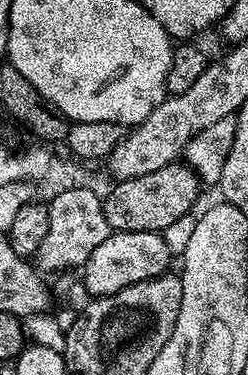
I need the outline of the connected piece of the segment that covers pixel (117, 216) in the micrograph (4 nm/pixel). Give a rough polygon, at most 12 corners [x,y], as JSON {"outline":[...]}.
{"outline":[[185,162],[120,180],[102,209],[116,232],[161,232],[195,211]]}

